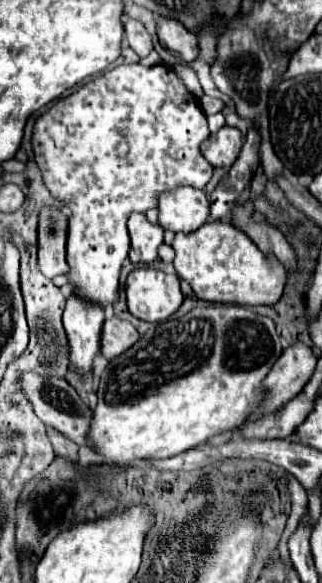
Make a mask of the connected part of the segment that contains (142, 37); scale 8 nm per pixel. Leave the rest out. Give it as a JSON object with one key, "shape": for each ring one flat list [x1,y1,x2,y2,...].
{"shape":[[123,18,123,24,125,24,125,38,127,38,129,46,141,58,147,56,153,50,153,44,151,44,151,36,145,30,145,26,139,20,133,20,133,18]]}

